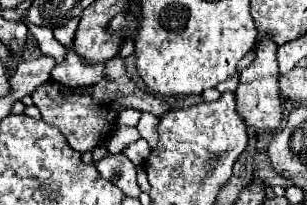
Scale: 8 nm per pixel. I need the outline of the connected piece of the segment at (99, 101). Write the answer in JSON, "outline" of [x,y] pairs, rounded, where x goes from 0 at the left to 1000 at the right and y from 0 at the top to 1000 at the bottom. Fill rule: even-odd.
{"outline":[[[368,278],[342,307],[336,337],[336,395],[290,424],[218,424],[192,395],[153,395],[134,424],[121,424],[101,454],[101,483],[114,522],[134,541],[134,580],[173,620],[186,620],[225,707],[257,737],[303,737],[309,717],[329,717],[362,639],[362,620],[381,590],[381,561],[401,532],[446,532],[459,551],[492,551],[505,571],[524,571],[531,551],[557,541],[557,512],[531,483],[505,473],[498,454],[446,424],[427,376],[407,346],[407,288]]]}

